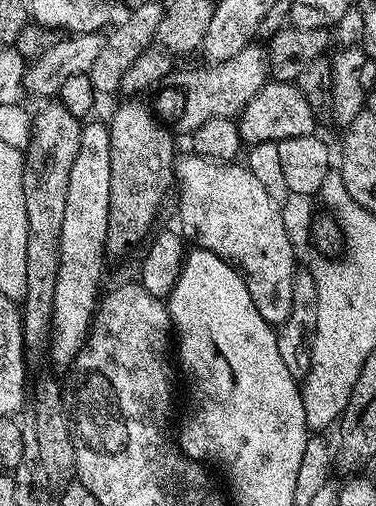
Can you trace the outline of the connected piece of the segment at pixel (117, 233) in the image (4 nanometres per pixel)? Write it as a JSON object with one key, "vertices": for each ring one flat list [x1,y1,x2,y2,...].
{"vertices":[[121,100,121,105,112,113,112,121,107,122,110,131,110,215,106,253,109,258,130,252,148,232,147,237,153,232,152,224,160,213,160,204,168,188,174,185,178,160,176,145,155,112,140,101,143,100]]}

